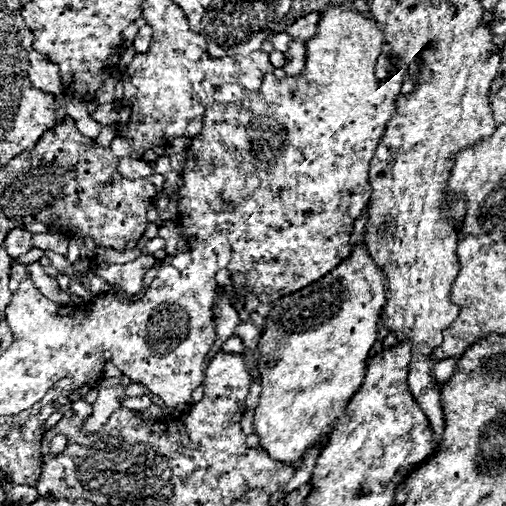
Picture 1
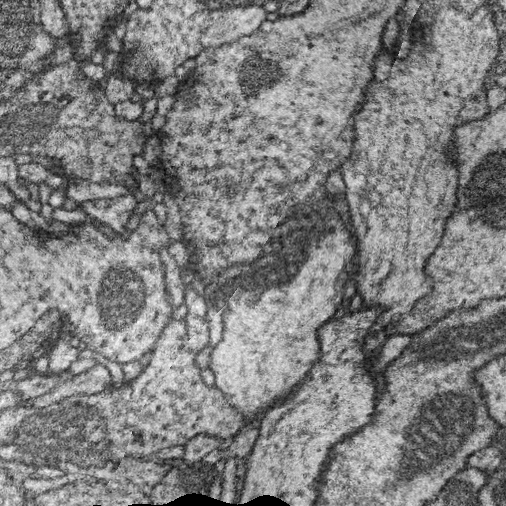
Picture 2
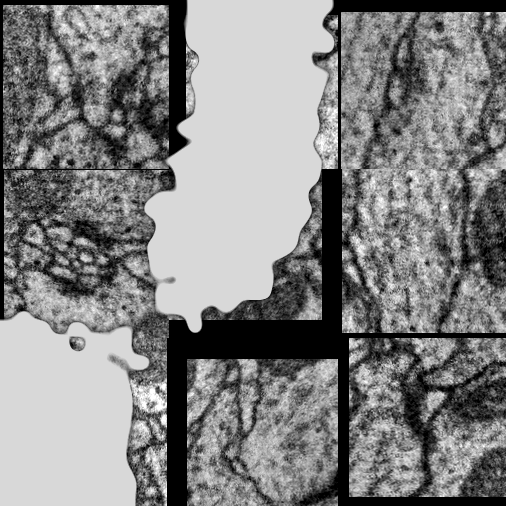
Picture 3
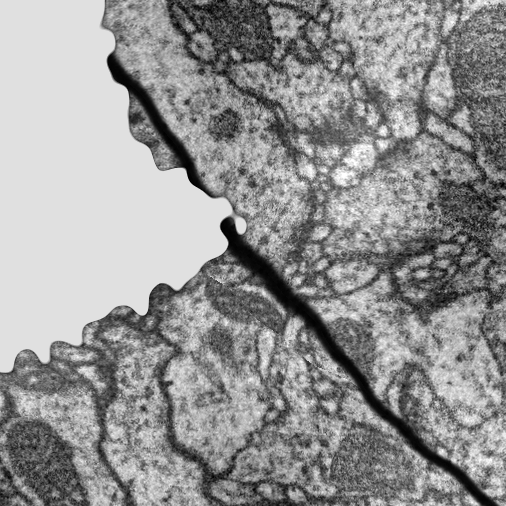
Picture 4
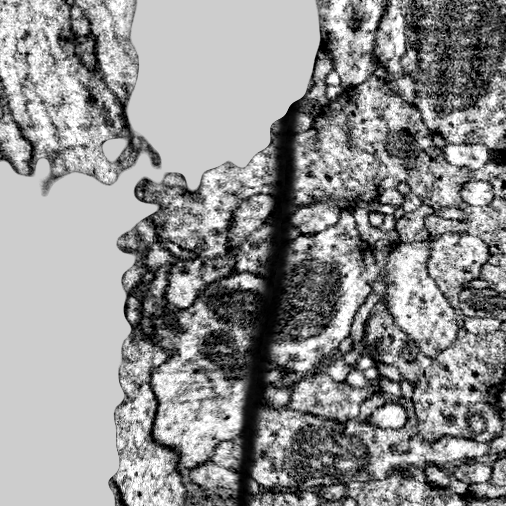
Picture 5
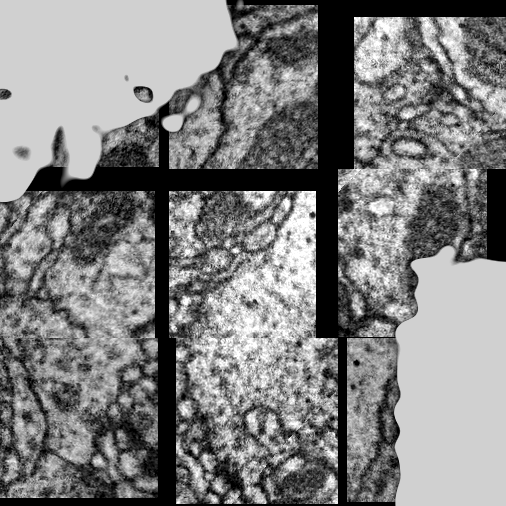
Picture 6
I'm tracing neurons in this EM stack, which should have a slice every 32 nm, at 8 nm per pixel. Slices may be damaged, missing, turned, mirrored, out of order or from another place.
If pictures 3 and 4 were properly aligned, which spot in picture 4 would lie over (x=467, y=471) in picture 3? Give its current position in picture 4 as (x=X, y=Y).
(x=66, y=437)

